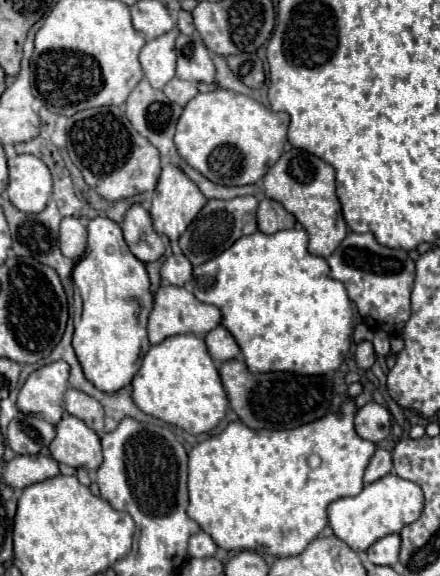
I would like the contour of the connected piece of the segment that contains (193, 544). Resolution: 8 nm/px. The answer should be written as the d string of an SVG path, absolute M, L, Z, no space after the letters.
M202 530L190 538L190 546L188 546L190 558L198 558L198 560L210 558L216 554L216 550L218 550L218 546L214 544L214 540Z

